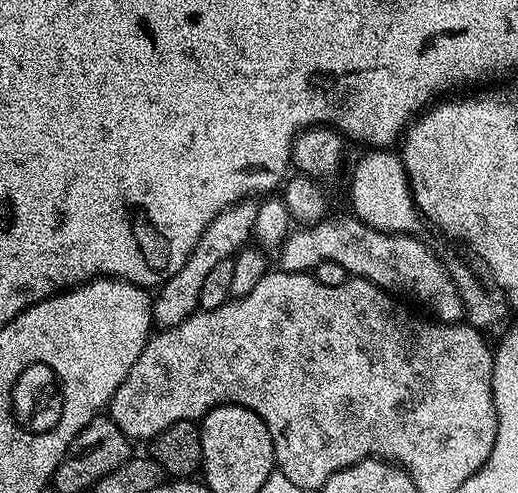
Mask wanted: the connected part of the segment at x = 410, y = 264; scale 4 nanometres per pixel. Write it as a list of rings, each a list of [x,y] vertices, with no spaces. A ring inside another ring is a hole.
[[[329,217],[313,226],[294,228],[279,248],[280,268],[289,272],[308,272],[323,260],[335,261],[345,267],[350,276],[367,279],[384,291],[415,299],[432,309],[438,322],[460,322],[466,311],[455,280],[421,241],[409,233],[374,230],[359,219]]]

